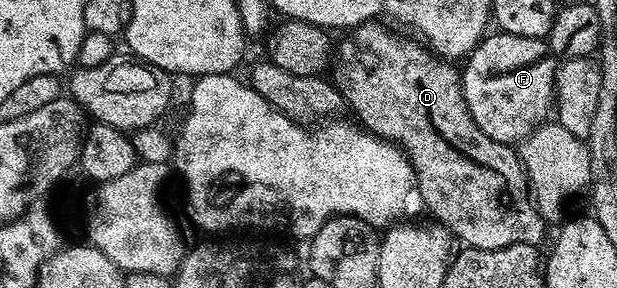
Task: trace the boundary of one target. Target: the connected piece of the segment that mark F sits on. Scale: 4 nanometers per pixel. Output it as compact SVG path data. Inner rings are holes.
M492 31L481 40L480 44L467 54L462 65L462 84L466 107L470 107L470 115L474 123L490 139L500 141L503 145L519 143L532 134L542 124L545 124L547 115L554 105L556 91L556 70L558 61L548 54L547 40L539 37L523 37Z

